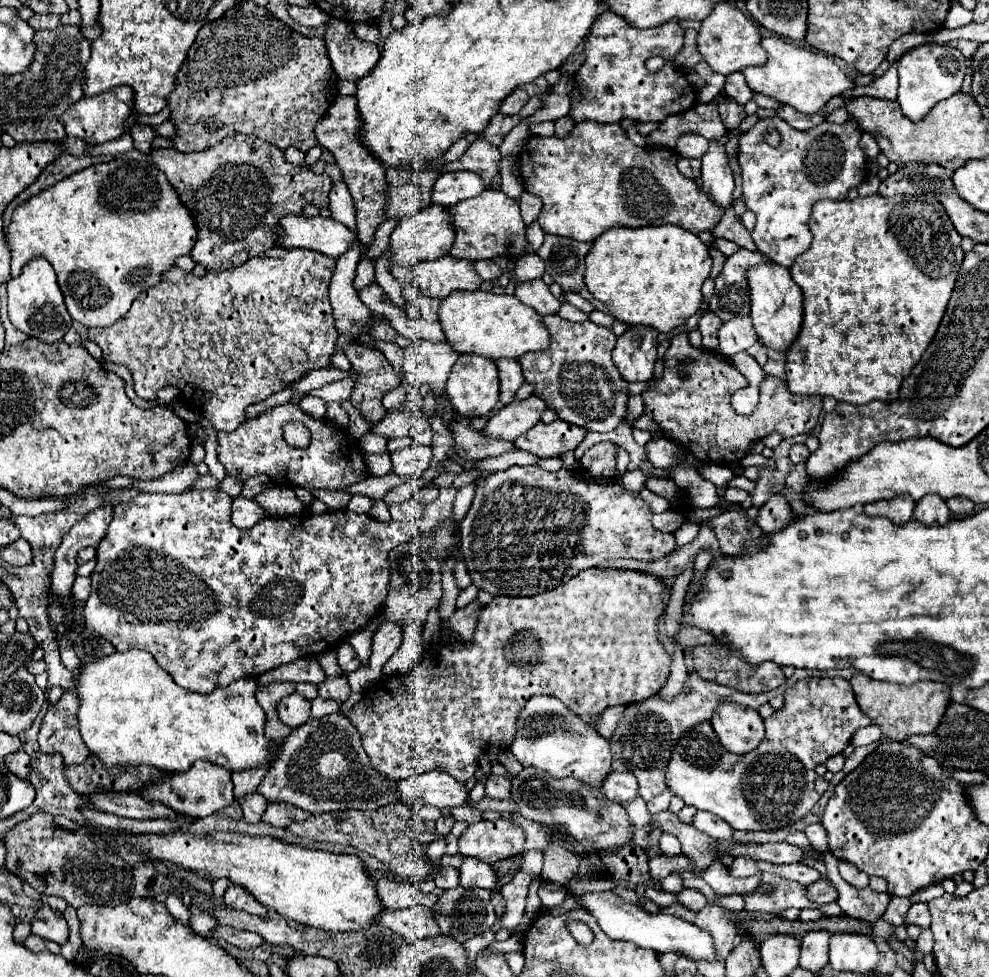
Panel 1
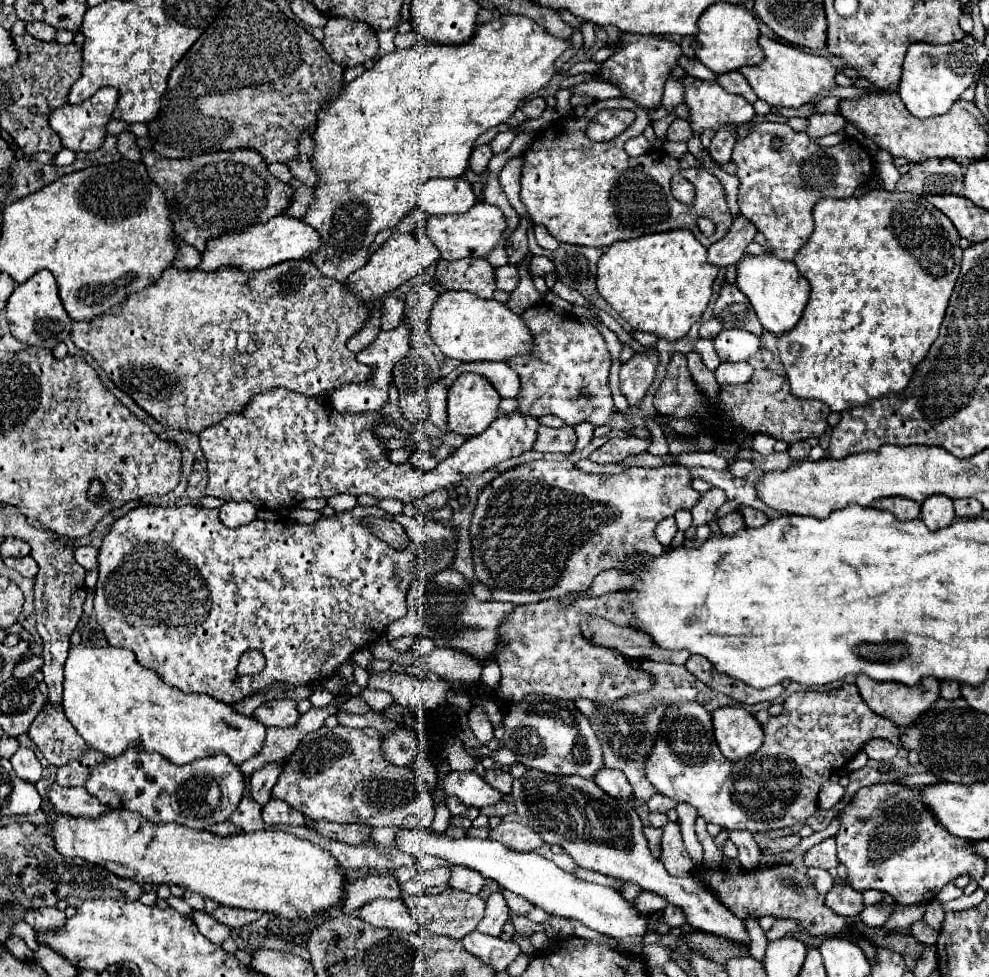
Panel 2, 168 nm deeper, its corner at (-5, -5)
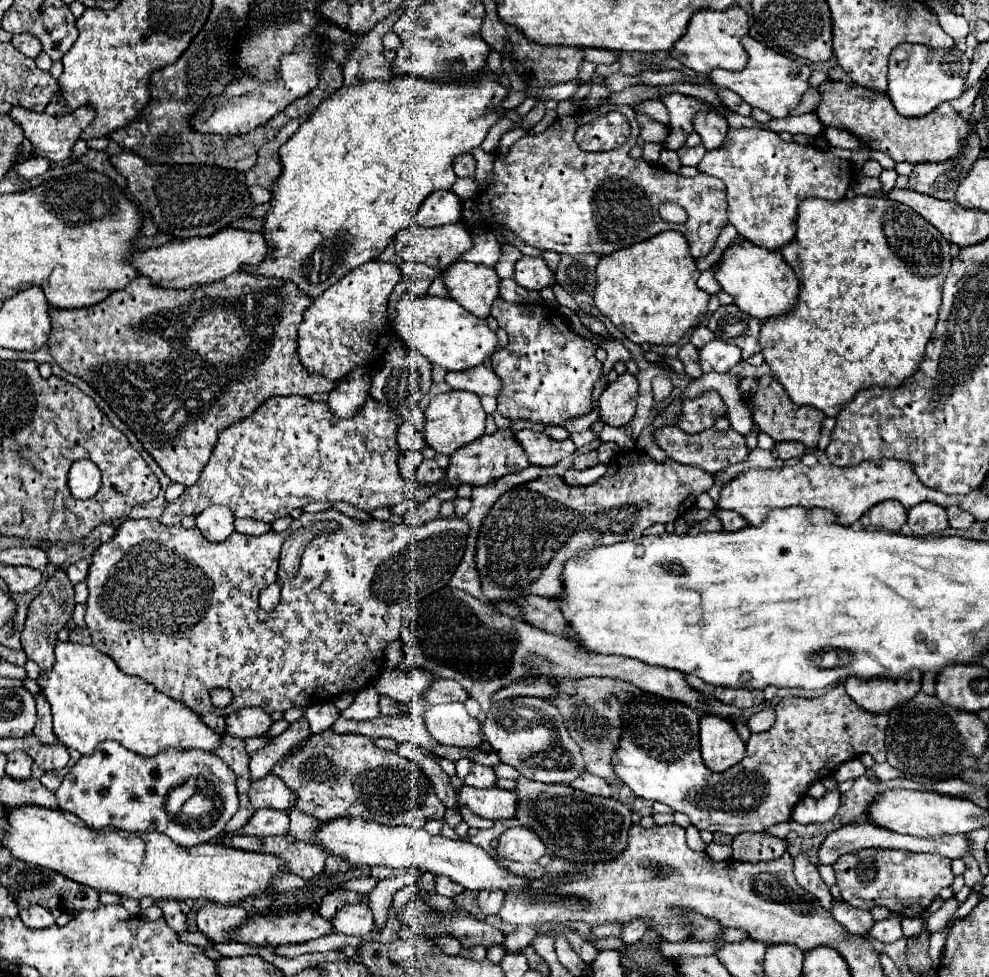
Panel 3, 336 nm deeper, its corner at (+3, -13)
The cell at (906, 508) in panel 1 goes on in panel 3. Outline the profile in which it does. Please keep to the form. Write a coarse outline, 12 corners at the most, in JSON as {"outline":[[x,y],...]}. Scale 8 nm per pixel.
{"outline":[[882,501],[860,517],[864,527],[898,533],[906,523],[900,501]]}

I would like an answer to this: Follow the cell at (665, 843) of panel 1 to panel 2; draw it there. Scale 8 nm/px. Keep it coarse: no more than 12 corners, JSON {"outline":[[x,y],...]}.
{"outline":[[668,821],[662,835],[666,871],[678,877],[692,873],[678,823]]}

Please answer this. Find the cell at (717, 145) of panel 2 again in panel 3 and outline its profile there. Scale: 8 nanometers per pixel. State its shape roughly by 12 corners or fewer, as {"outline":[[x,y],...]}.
{"outline":[[700,109],[692,125],[706,149],[722,147],[728,123]]}

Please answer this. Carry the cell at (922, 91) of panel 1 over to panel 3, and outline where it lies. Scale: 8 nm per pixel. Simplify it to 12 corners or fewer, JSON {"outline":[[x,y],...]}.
{"outline":[[902,43],[888,97],[904,117],[964,93],[970,59],[956,47]]}

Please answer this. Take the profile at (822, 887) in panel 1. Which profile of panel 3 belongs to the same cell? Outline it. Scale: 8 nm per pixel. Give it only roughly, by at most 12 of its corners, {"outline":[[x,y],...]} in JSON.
{"outline":[[834,901],[832,915],[844,929],[868,937],[870,911]]}

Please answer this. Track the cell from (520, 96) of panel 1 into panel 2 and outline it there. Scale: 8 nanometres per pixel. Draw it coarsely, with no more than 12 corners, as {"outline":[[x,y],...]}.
{"outline":[[542,97],[528,99],[522,113],[528,119],[540,117],[546,109]]}

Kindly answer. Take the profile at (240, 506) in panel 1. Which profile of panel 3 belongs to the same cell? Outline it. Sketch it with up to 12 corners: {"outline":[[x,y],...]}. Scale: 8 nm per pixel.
{"outline":[[208,507],[196,527],[208,541],[220,543],[234,533],[228,507]]}

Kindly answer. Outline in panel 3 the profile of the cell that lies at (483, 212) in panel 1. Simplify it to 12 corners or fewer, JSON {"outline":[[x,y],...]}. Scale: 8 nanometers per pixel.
{"outline":[[408,225],[396,255],[434,269],[472,247],[464,225]]}

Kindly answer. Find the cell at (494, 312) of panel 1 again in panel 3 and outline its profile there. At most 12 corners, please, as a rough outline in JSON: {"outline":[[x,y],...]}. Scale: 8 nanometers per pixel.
{"outline":[[406,291],[392,325],[432,365],[482,365],[498,343],[452,297]]}

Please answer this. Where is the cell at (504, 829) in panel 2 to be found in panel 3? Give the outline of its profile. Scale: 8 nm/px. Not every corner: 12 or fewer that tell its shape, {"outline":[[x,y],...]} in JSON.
{"outline":[[512,827],[498,839],[496,853],[508,861],[536,863],[546,845],[532,829]]}

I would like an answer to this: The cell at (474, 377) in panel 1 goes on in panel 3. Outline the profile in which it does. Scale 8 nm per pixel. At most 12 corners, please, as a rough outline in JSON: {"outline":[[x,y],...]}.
{"outline":[[468,391],[436,395],[424,441],[452,455],[484,433],[486,413]]}

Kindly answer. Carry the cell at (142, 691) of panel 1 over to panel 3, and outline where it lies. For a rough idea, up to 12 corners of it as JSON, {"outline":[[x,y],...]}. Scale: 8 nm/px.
{"outline":[[58,641],[38,677],[54,735],[152,757],[222,735],[94,645]]}

